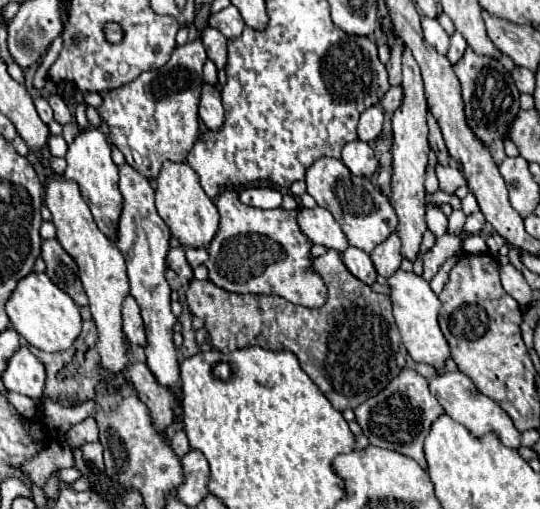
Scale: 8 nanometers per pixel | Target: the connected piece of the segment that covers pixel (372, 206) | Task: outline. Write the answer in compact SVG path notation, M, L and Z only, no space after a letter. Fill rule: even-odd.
M319 158L319 162L315 162L307 170L305 182L307 194L315 198L317 206L327 208L335 216L343 234L349 240L349 246L371 252L377 244L381 244L387 236L396 231L398 219L387 196L369 180L353 176L341 160Z

